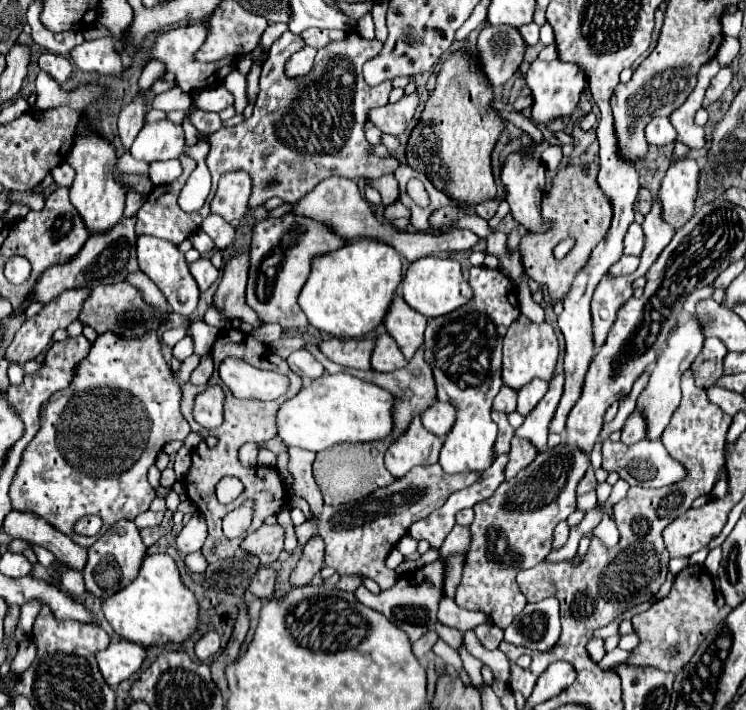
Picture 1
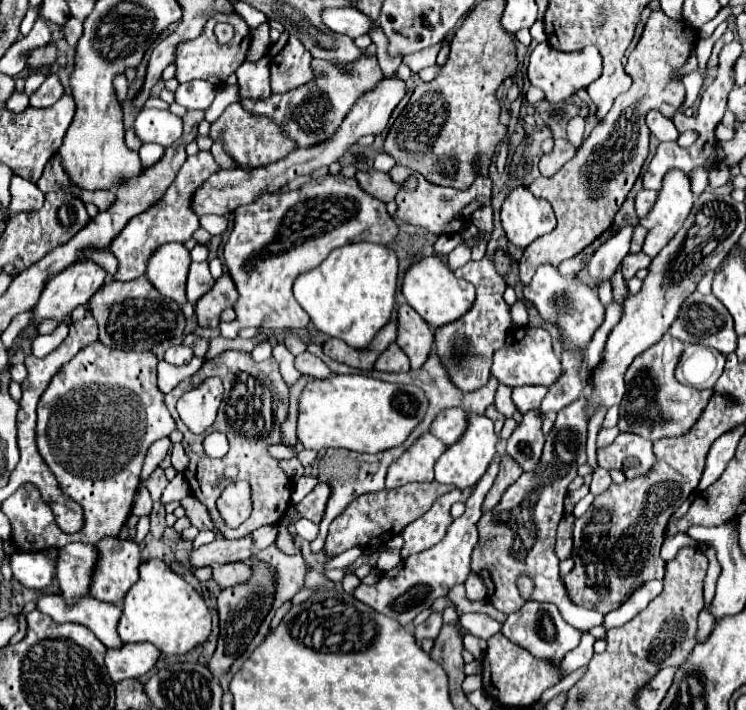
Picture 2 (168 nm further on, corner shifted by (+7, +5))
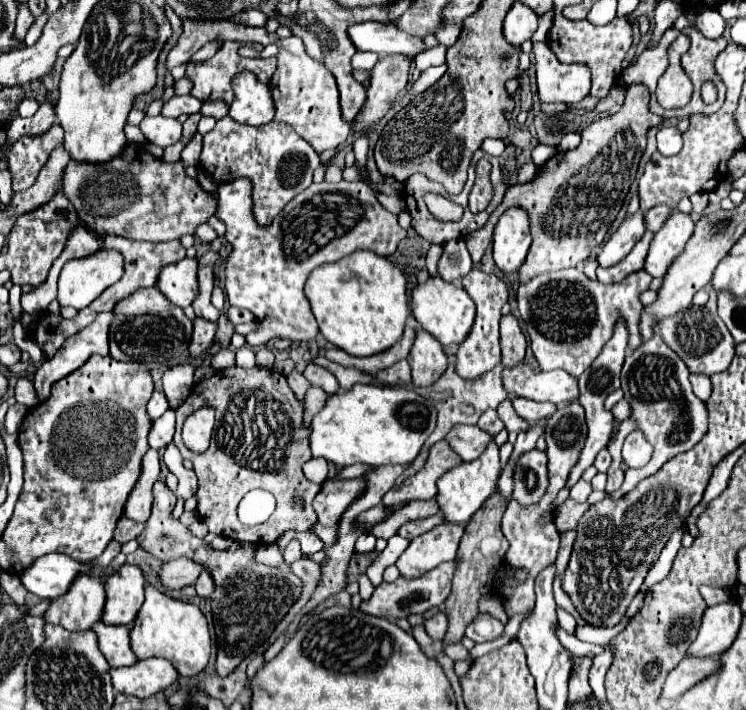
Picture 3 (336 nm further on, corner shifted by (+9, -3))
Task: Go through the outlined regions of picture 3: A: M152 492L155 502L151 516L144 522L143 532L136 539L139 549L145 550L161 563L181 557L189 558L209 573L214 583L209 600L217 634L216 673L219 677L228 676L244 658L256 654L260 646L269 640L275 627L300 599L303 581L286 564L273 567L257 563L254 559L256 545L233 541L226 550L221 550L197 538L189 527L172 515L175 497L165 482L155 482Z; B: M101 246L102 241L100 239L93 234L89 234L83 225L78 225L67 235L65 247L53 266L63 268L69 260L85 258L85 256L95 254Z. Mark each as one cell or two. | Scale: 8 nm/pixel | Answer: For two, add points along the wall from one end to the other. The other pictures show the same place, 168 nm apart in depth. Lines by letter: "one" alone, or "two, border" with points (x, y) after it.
A: one
B: one

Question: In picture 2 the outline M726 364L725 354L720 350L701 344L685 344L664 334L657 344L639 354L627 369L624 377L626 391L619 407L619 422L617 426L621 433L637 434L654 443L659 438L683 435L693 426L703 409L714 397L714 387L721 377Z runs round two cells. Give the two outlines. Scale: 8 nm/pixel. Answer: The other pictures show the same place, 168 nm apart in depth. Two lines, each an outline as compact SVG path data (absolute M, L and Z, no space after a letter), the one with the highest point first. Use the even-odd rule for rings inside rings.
M666 333L657 344L633 359L624 377L626 391L619 407L617 426L621 433L637 434L654 443L659 438L685 434L699 418L714 397L714 389L696 390L676 380L674 370L685 346Z
M701 344L682 347L674 376L680 384L696 390L714 389L726 364L720 350Z

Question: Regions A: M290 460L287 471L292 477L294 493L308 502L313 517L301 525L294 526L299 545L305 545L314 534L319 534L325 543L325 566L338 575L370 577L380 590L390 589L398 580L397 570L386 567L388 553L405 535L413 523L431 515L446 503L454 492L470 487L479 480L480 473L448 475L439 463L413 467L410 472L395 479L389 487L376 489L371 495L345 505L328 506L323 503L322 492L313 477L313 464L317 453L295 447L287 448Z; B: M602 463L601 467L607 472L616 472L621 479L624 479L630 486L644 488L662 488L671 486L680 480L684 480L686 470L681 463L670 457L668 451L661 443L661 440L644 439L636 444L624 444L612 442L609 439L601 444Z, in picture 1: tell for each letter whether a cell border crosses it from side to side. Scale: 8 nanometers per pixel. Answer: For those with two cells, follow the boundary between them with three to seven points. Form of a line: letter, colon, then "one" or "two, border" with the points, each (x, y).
A: one
B: one

